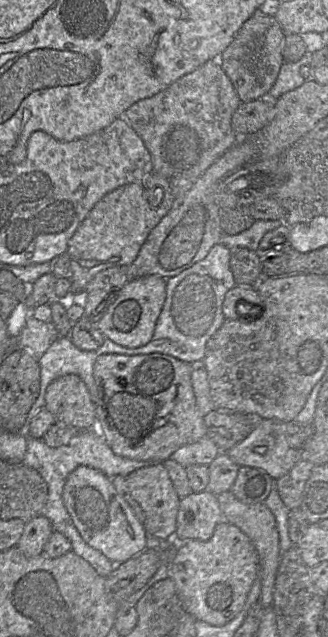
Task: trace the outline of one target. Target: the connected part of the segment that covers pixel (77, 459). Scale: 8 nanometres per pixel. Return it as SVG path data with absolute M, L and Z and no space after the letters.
M83 430L67 445L57 448L49 447L43 439L27 439L27 449L23 464L37 470L48 486L46 505L38 516L44 516L51 522L54 532L65 535L72 544L72 551L85 559L102 576L107 577L115 569L116 564L109 560L101 551L89 546L75 527L63 502L63 489L67 477L79 466L87 466L101 471L109 478L127 477L130 473L149 464L143 461L127 459L116 455L106 444L98 430Z

